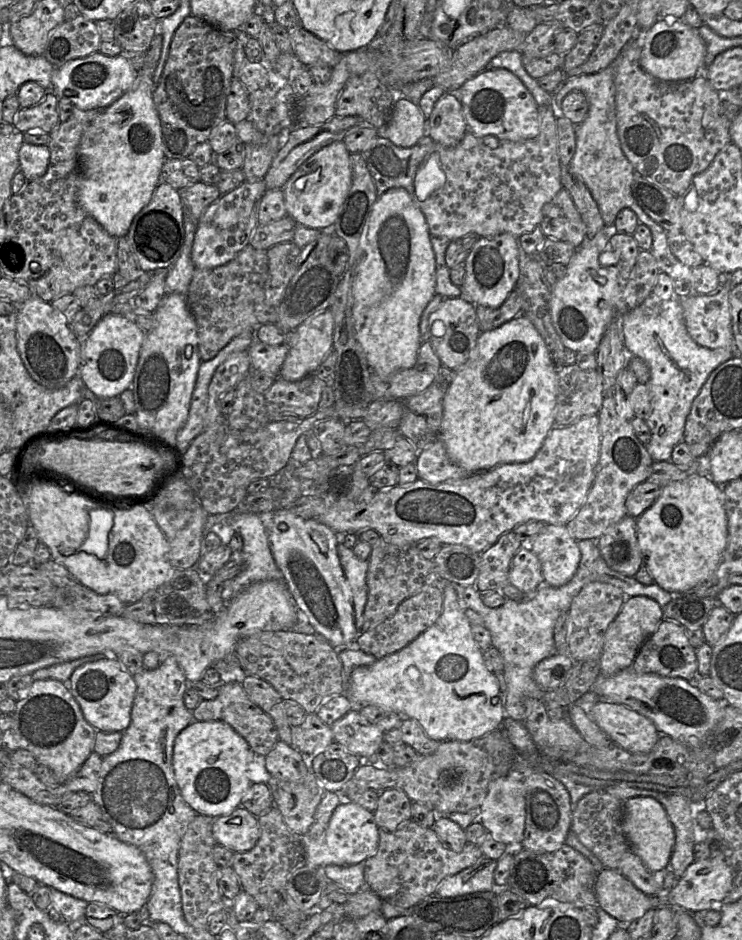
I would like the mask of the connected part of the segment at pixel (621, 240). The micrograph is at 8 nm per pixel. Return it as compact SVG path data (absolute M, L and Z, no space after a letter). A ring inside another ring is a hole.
M615 233L610 238L611 252L601 254L603 266L615 265L623 281L628 282L636 268L641 249L633 236Z

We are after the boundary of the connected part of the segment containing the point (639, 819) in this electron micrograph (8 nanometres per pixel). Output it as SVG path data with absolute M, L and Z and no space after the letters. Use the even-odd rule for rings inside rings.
M636 796L623 802L623 830L630 850L655 873L670 863L675 844L675 832L663 806L652 797Z

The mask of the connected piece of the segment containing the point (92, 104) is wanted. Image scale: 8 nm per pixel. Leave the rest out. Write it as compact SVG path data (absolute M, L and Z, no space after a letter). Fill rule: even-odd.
M100 51L56 67L52 74L52 90L57 97L69 99L82 110L104 109L115 102L135 84L138 71L123 55L107 56Z

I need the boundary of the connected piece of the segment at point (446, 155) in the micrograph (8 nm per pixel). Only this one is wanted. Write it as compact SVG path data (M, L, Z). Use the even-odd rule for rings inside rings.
M539 106L540 132L526 141L500 140L495 136L477 137L468 131L455 147L435 143L435 151L420 166L415 178L416 203L423 212L432 237L460 240L468 235L481 238L509 233L519 238L540 227L543 207L562 187L562 165L558 153L557 118L552 107Z

